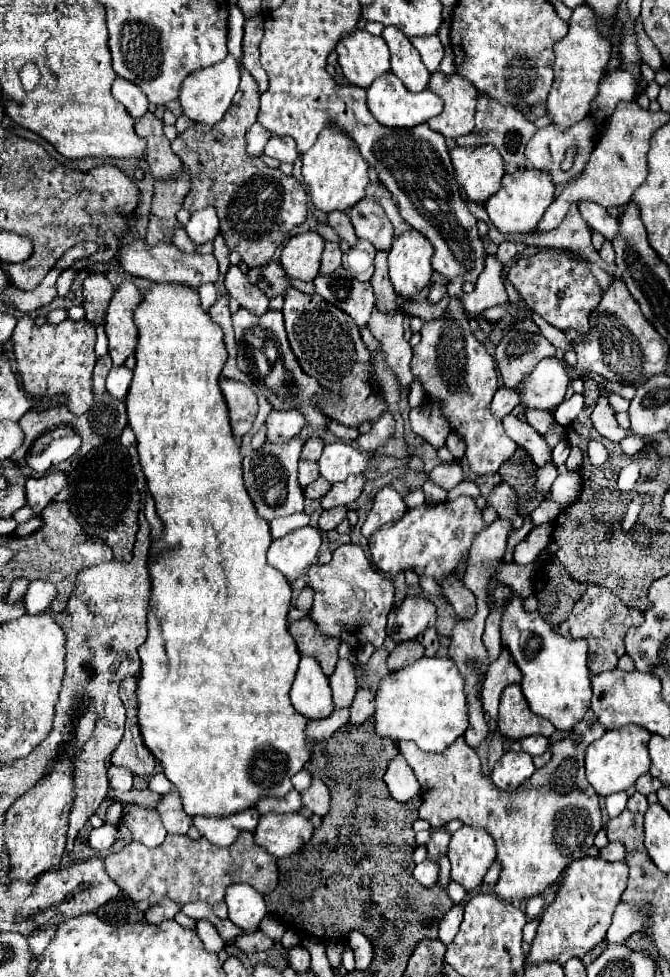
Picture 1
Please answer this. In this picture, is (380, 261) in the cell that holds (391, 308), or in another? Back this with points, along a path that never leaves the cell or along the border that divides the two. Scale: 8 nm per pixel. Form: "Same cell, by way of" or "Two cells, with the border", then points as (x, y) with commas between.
Same cell, by way of (379, 286)

